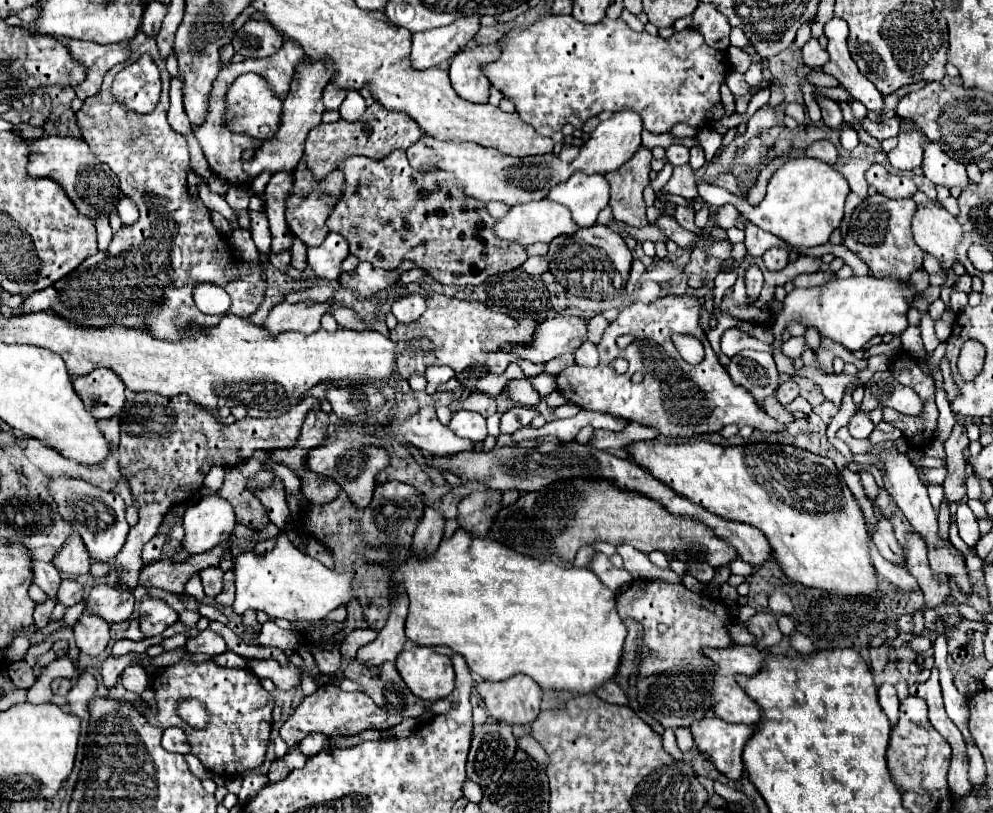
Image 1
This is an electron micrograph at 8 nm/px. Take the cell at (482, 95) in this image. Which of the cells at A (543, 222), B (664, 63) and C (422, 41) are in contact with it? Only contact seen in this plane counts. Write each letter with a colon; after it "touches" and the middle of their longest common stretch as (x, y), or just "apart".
A: apart
B: touches (491, 63)
C: touches (457, 53)

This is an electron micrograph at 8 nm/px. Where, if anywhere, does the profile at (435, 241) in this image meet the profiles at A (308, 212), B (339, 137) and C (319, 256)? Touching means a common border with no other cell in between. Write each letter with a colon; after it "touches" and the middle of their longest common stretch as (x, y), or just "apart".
A: touches (338, 200)
B: touches (370, 157)
C: touches (344, 237)

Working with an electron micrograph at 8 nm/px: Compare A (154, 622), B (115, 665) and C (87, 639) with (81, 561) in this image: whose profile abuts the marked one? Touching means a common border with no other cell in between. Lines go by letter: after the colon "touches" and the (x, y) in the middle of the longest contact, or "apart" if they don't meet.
A: apart
B: apart
C: apart

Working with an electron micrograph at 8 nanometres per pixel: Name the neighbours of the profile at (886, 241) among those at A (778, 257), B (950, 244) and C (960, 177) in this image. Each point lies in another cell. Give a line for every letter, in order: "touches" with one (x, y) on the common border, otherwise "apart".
A: apart
B: touches (911, 232)
C: apart

